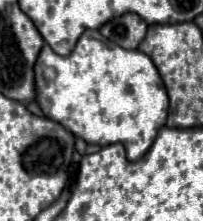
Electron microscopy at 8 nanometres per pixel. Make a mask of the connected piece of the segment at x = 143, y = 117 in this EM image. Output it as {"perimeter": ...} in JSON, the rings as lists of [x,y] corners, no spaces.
{"perimeter":[[[86,31],[68,57],[62,57],[44,45],[34,71],[38,105],[50,119],[62,123],[68,131],[72,131],[76,137],[82,137],[86,143],[100,147],[122,143],[130,161],[138,161],[150,149],[158,131],[166,123],[168,95],[152,59],[142,51],[128,51],[114,45],[112,41],[106,41],[106,37],[102,37],[98,31]]]}

